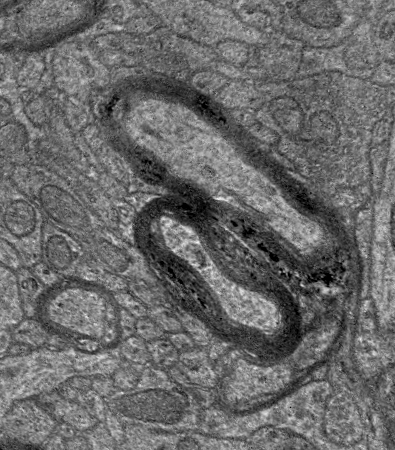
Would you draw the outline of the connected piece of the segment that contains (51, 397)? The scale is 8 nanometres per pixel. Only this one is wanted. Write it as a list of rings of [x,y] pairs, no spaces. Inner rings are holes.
[[[56,391],[40,394],[35,399],[58,423],[71,425],[78,434],[86,433],[98,423],[77,401],[68,401]]]

